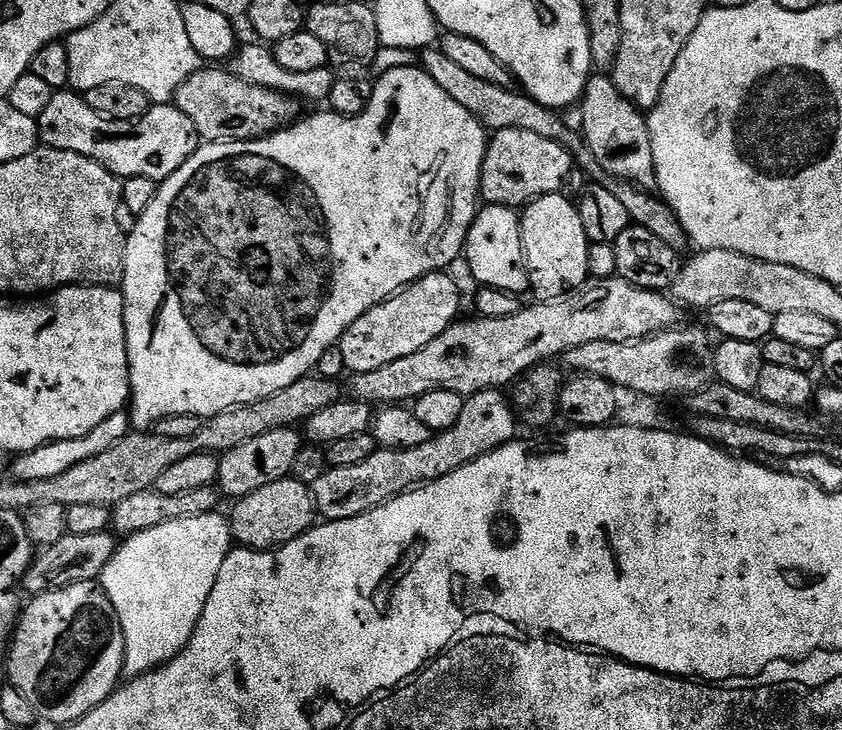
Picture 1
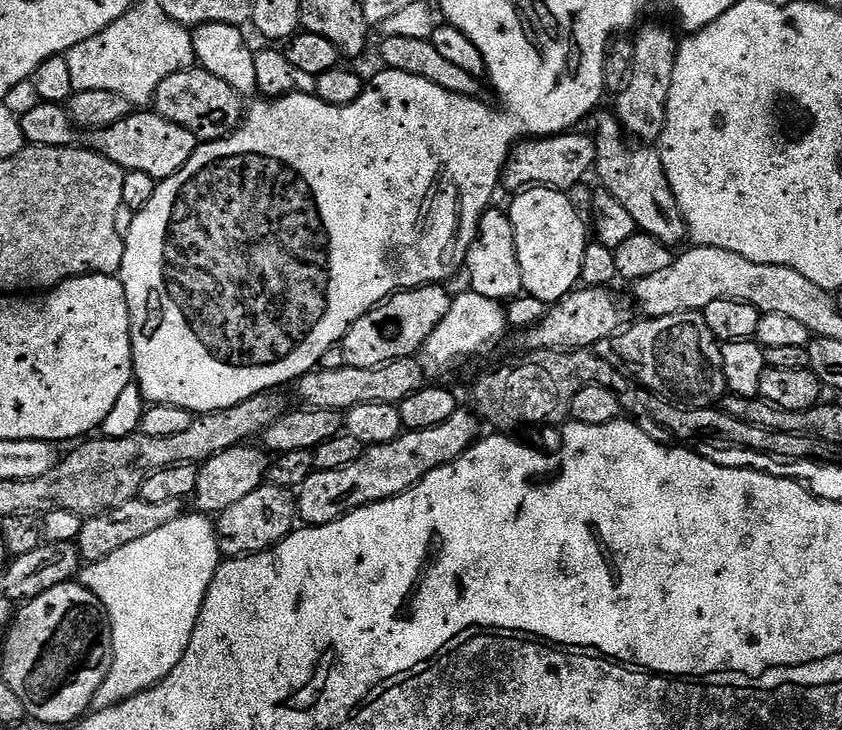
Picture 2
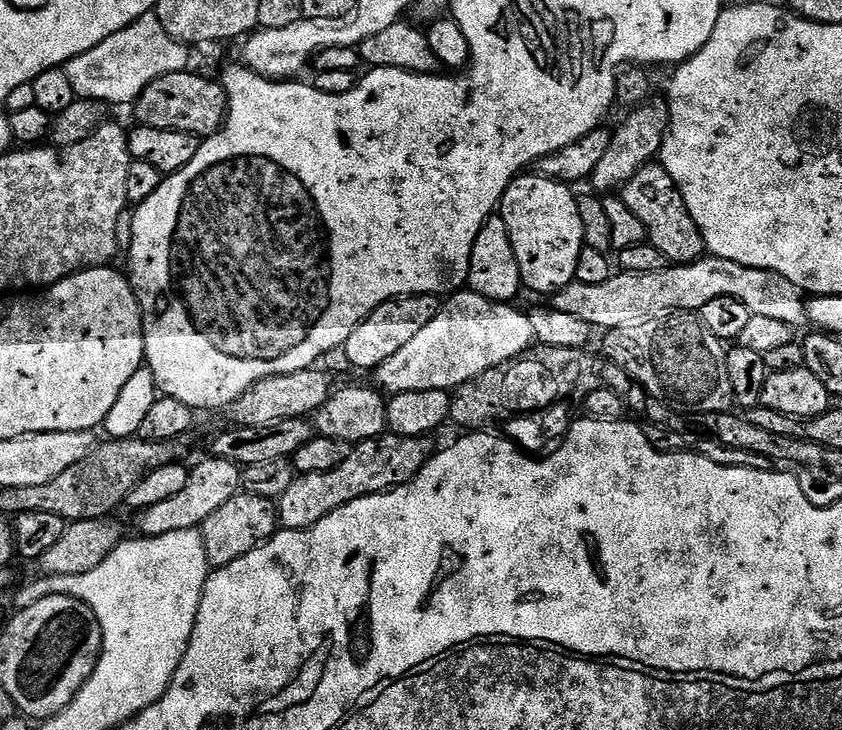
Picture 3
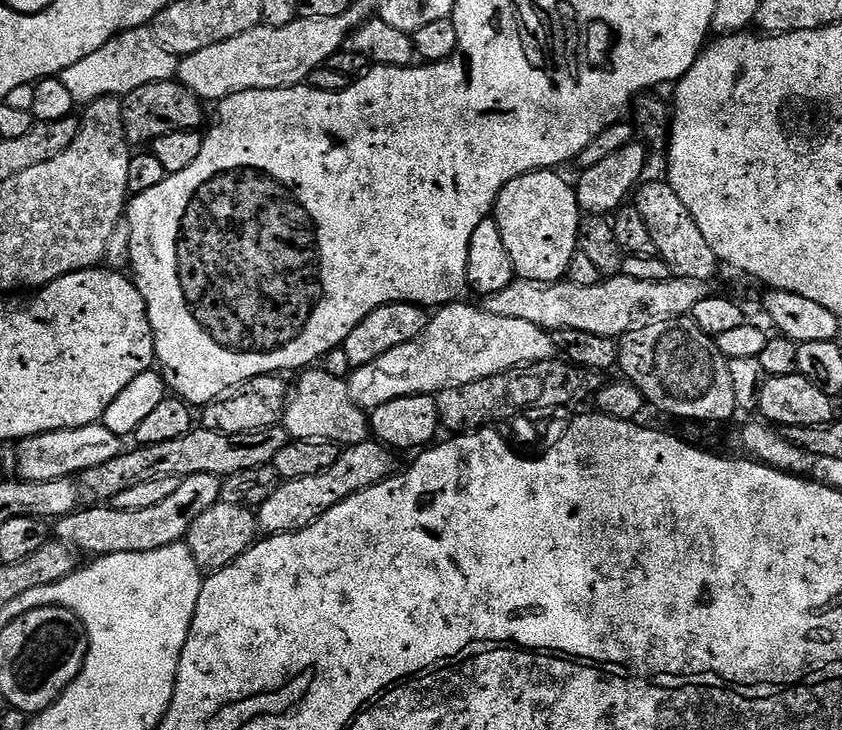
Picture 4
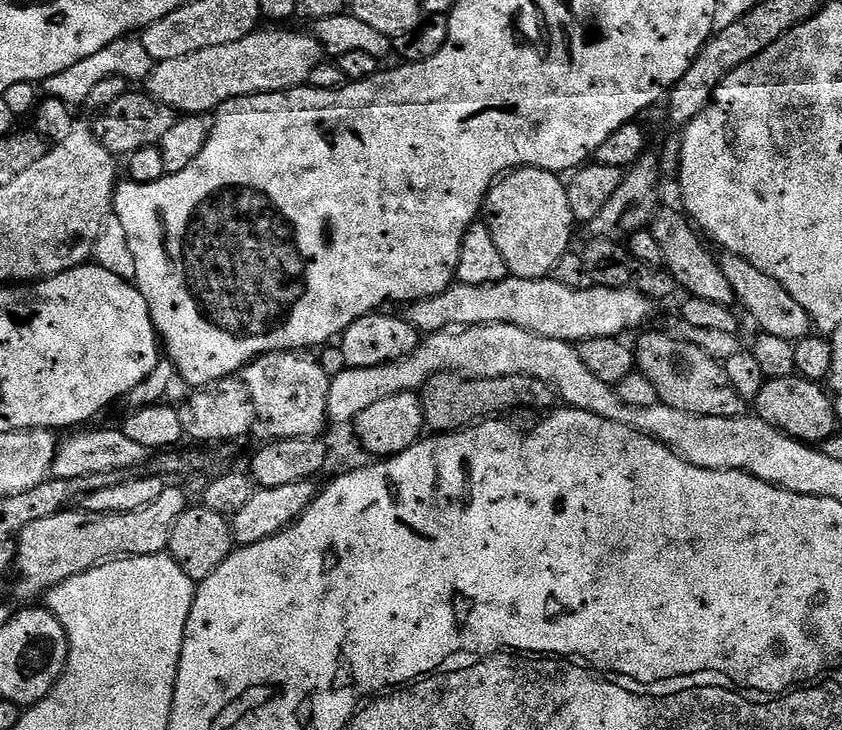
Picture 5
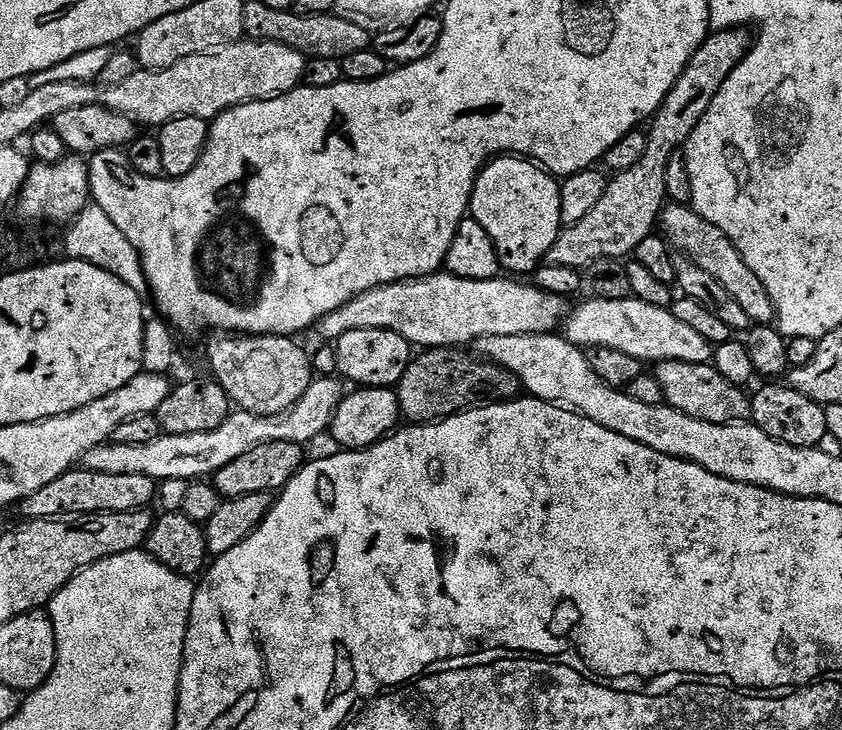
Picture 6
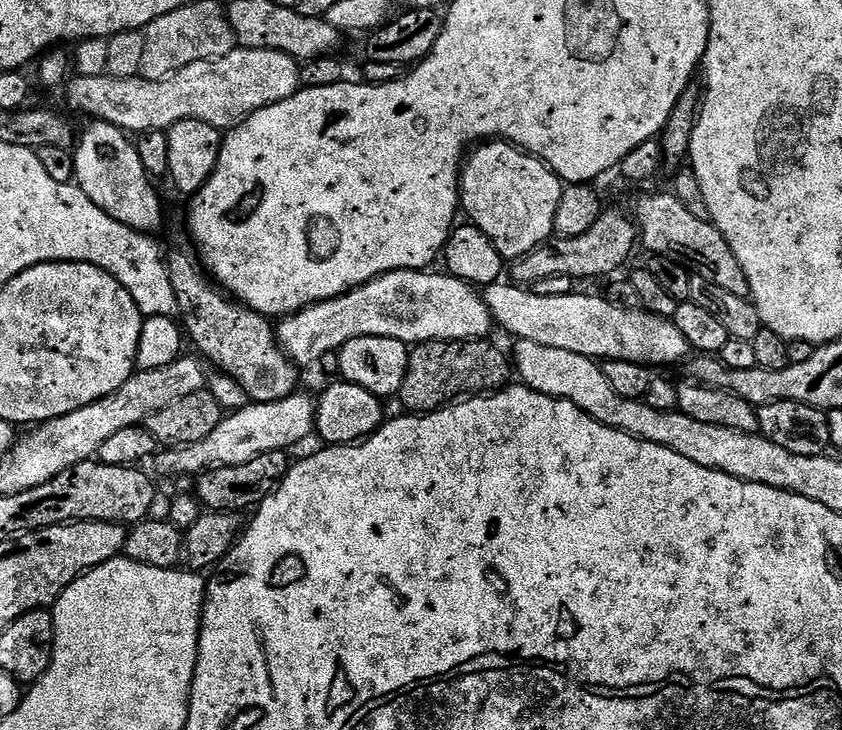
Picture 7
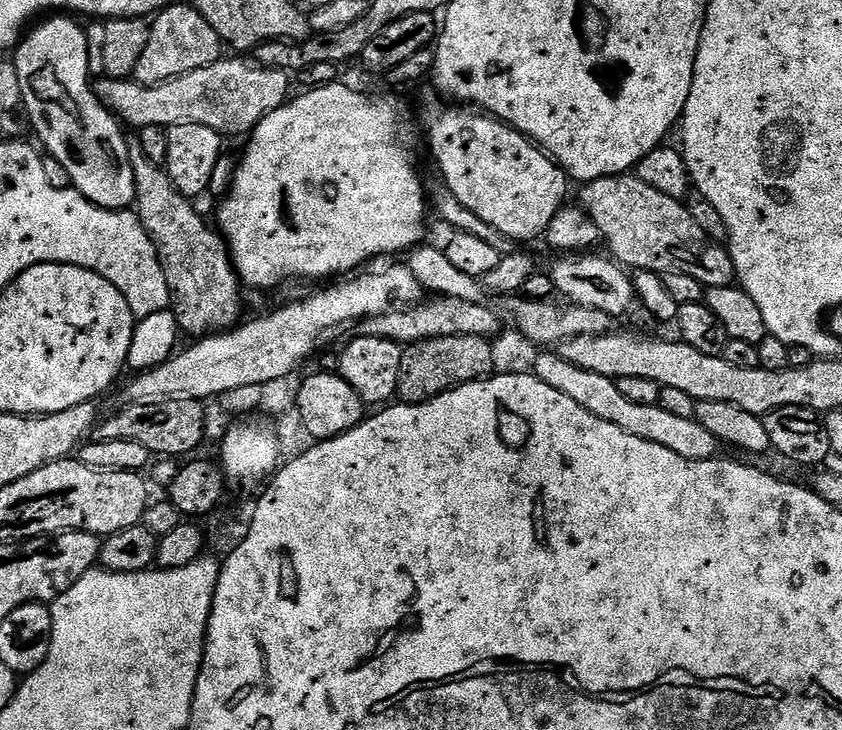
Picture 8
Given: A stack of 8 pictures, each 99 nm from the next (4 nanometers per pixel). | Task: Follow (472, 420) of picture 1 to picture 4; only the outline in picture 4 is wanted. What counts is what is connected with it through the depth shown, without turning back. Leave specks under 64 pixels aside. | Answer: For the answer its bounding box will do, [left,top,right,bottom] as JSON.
[256,438,398,537]

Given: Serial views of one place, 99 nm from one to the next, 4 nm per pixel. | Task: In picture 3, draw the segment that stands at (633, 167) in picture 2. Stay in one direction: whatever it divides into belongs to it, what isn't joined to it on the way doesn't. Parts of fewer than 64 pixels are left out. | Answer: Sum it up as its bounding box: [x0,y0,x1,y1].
[618,162,705,265]

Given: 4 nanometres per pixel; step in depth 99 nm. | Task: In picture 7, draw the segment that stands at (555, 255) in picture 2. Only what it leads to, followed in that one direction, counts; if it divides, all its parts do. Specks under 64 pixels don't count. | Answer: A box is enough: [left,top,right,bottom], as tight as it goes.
[460,142,564,262]

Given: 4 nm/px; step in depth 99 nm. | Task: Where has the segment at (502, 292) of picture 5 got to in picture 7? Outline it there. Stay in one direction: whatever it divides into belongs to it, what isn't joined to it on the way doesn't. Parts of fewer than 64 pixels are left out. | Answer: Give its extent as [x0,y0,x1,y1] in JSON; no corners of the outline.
[279,268,494,366]

